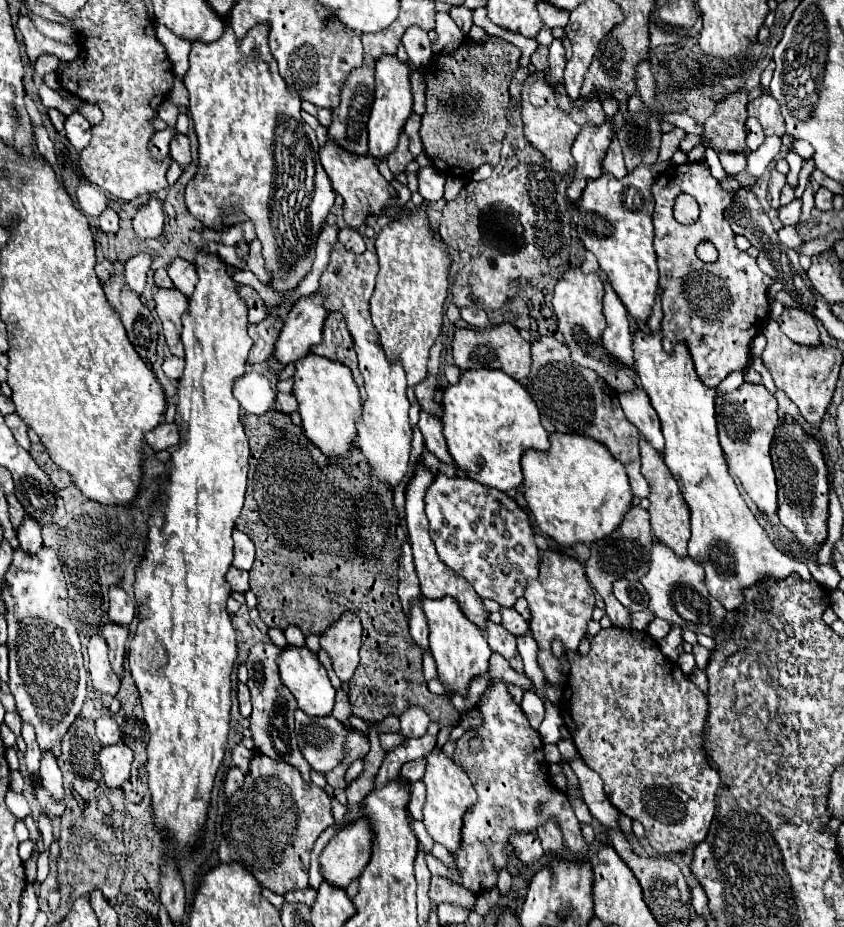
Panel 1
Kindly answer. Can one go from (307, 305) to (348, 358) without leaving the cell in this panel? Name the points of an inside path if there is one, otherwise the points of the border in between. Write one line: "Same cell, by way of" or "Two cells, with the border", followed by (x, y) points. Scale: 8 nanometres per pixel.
Two cells, with the border (310, 353), (310, 348), (314, 347), (315, 345), (318, 345), (322, 341), (322, 330), (324, 327), (324, 322), (326, 321), (329, 312)

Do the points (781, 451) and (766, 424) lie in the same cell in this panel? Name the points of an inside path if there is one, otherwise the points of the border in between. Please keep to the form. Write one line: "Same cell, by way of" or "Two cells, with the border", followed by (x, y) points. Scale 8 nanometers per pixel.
Two cells, with the border (777, 516), (778, 483), (776, 480), (776, 473), (774, 470), (770, 450), (777, 429), (780, 427), (782, 419)

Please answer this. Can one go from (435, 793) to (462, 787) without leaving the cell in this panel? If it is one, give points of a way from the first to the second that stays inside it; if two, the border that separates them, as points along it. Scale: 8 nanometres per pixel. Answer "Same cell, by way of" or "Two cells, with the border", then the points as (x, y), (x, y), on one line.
Same cell, by way of (449, 793)

